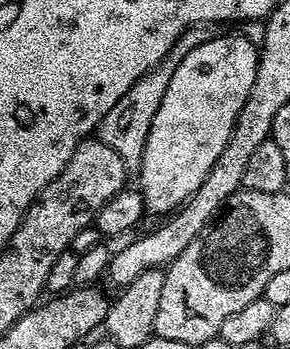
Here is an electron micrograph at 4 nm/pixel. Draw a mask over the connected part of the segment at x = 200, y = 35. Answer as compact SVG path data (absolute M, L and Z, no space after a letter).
M202 27L188 28L184 36L177 38L170 54L152 72L146 72L115 103L113 110L109 110L109 114L105 114L105 118L100 122L97 138L101 142L105 142L105 146L117 150L117 154L123 159L128 173L138 173L139 159L143 157L145 138L149 136L149 126L153 122L153 114L157 114L157 106L161 106L161 98L165 98L165 86L169 86L169 78L173 74L173 70L179 65L183 55L189 50L193 50L193 46L200 44L204 38L205 32Z

